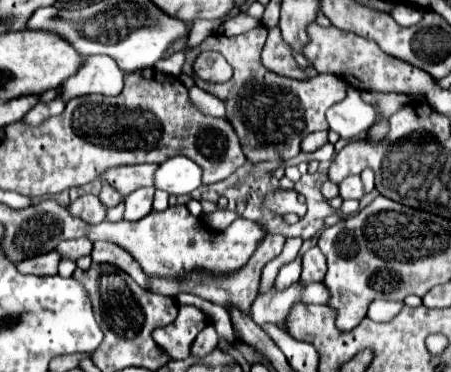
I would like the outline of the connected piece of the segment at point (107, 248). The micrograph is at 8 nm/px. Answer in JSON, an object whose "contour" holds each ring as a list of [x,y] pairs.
{"contour":[[[95,241],[91,259],[93,259],[93,263],[109,263],[109,265],[119,267],[121,271],[131,275],[143,289],[149,289],[147,275],[143,275],[139,263],[135,263],[135,259],[127,251],[123,251],[123,247],[115,245],[111,241]]]}

